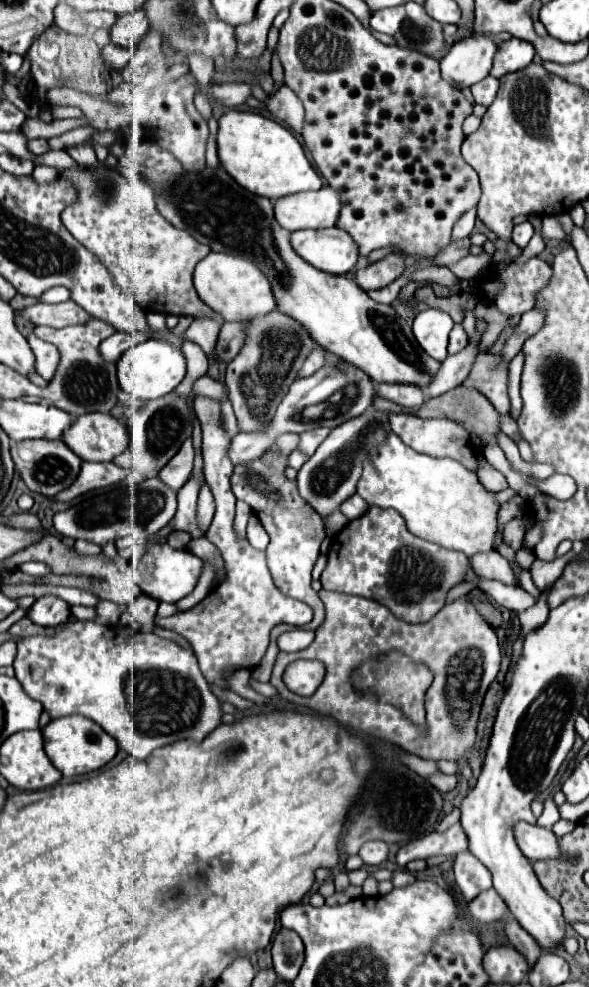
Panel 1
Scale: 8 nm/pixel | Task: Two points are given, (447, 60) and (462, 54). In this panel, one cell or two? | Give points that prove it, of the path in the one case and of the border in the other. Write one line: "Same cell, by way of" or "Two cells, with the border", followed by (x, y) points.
Same cell, by way of (454, 60)

